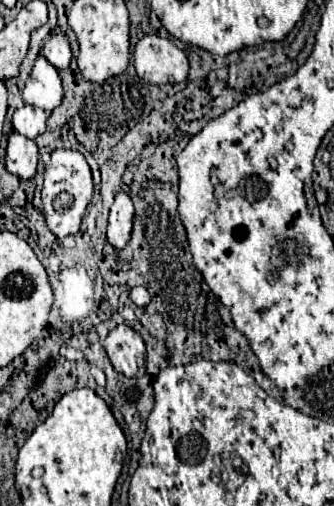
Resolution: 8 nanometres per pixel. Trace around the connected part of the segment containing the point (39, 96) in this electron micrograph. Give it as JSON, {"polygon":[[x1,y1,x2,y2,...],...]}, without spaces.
{"polygon":[[39,55,35,59,33,71,23,89,25,103,41,107,47,113,51,113,57,105,61,105,63,95,65,95,65,91,63,91,59,71,43,55]]}

